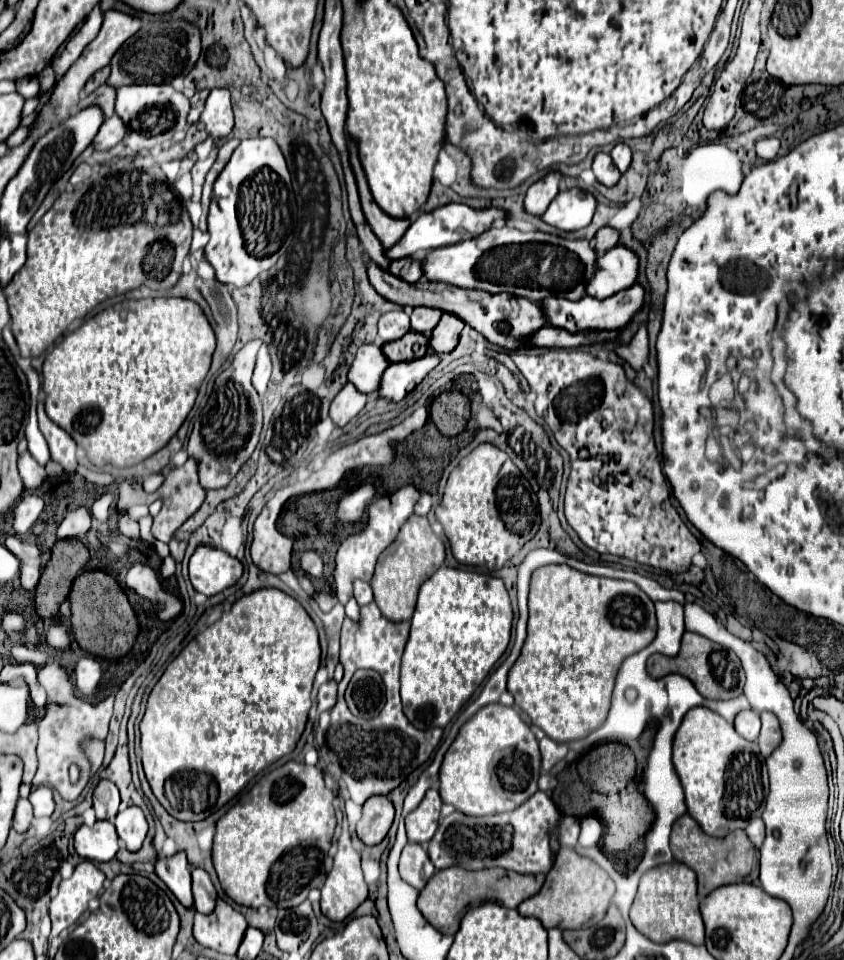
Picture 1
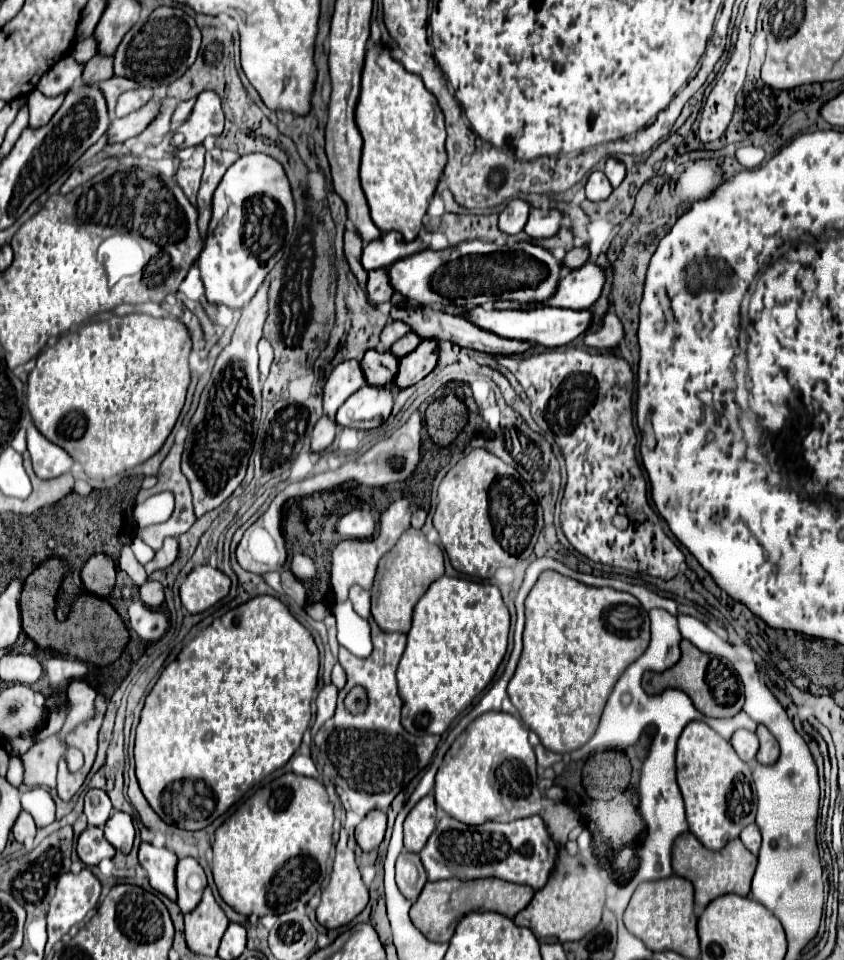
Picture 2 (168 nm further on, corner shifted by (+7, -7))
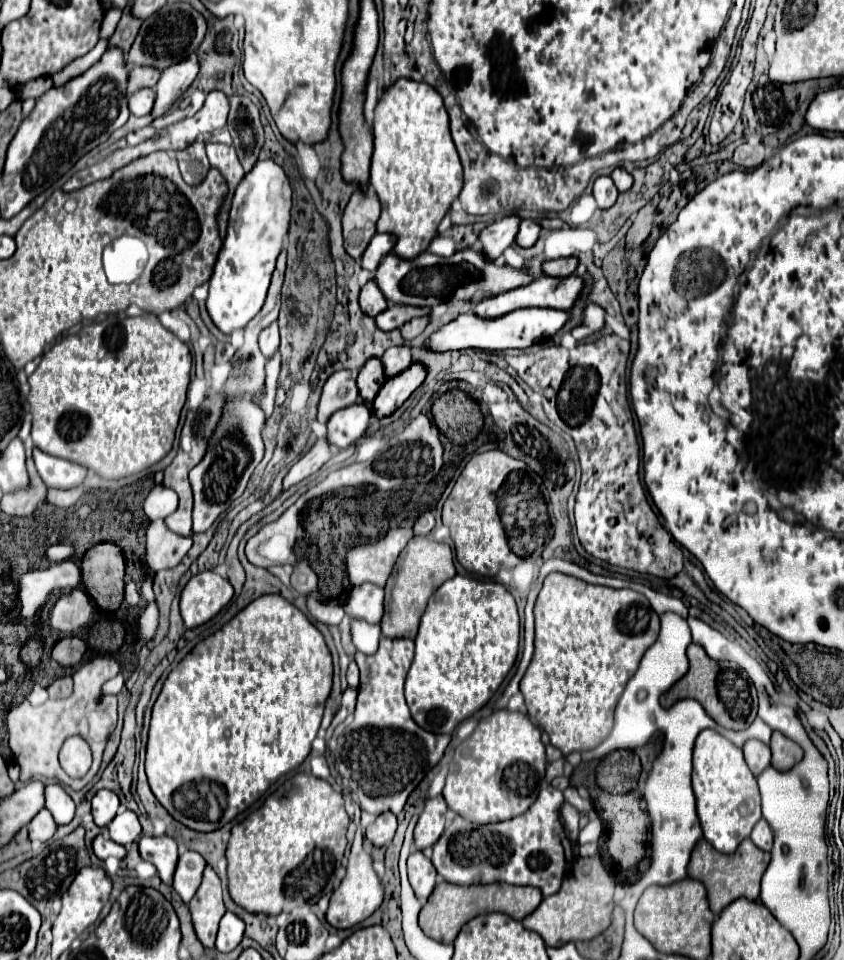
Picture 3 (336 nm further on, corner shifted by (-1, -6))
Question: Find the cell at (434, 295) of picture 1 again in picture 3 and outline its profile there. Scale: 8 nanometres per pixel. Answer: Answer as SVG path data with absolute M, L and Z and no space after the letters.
M358 187L342 215L342 235L344 249L350 257L360 259L362 251L368 247L376 233L376 221L380 215L380 203L372 189Z

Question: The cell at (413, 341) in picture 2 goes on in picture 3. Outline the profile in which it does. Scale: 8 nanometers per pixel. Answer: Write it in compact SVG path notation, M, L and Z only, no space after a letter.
M390 347L382 357L382 367L384 367L384 377L386 379L400 375L410 365L412 365L410 347Z

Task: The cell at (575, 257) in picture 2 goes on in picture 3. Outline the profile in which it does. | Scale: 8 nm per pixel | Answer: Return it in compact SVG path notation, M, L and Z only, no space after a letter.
M564 257L564 259L554 259L554 261L544 261L542 263L542 273L550 277L570 277L578 265L576 257Z

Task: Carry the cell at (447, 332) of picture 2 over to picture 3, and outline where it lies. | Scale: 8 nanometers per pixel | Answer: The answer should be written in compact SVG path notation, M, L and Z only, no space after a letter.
M388 305L386 311L382 311L380 315L374 317L376 327L382 331L392 331L402 327L404 323L408 323L410 319L418 317L418 315L428 315L430 309L424 307L406 307L406 305Z

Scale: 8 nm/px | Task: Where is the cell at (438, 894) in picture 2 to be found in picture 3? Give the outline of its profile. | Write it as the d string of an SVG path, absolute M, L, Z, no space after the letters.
M438 881L428 903L420 911L420 927L428 937L432 937L440 943L454 943L460 927L466 921L470 921L482 913L502 911L520 921L522 917L530 915L540 905L540 901L542 901L542 891L538 891L536 887L516 887L516 885L508 885L508 883L462 887L462 885L450 885L446 881Z

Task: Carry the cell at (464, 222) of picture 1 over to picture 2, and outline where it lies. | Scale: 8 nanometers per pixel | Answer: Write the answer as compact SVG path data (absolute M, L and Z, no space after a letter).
M388 232L388 234L382 234L380 240L374 240L364 248L362 266L368 272L376 268L390 268L394 262L408 258L414 252L422 252L426 248L428 246L420 236L412 242L406 242L400 232Z

